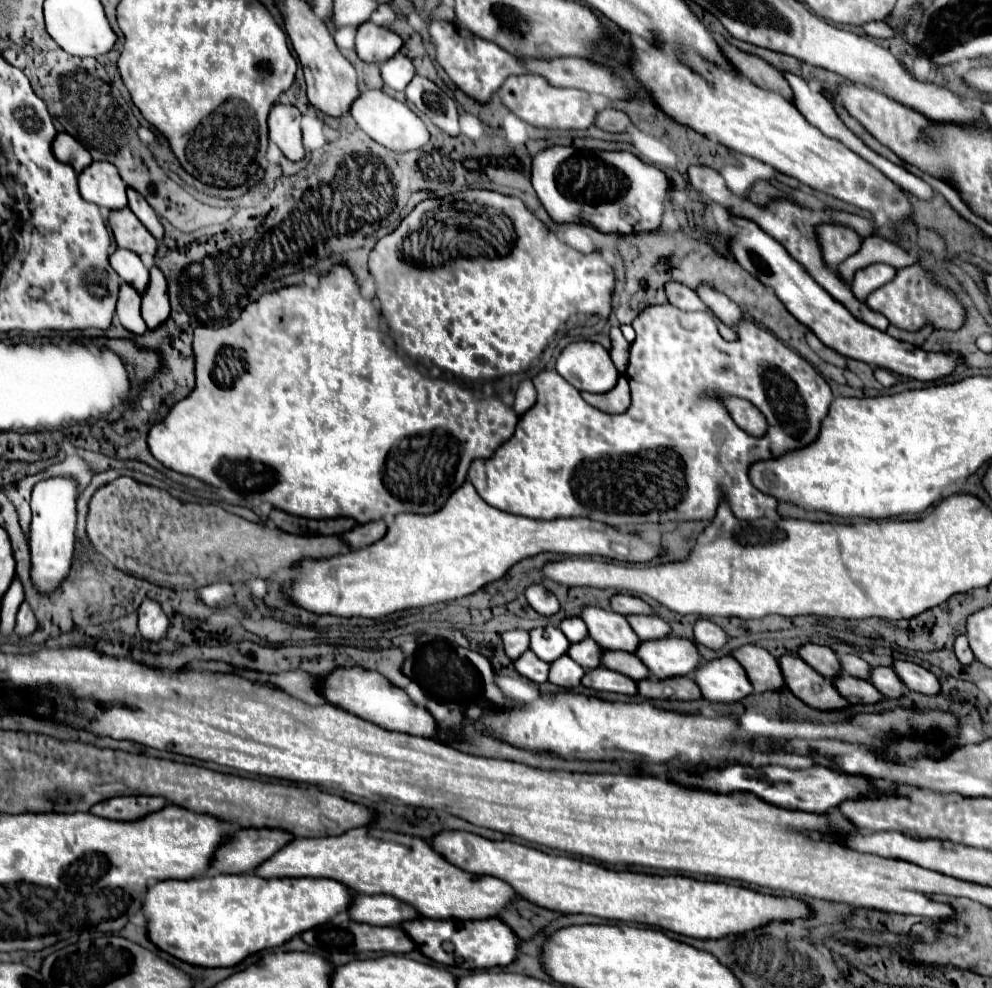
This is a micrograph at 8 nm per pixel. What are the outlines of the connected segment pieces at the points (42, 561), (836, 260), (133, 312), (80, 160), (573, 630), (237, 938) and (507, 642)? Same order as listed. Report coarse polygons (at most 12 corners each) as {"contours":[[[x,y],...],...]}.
{"contours":[[[77,483],[31,495],[31,583],[49,595],[69,577]],[[821,225],[827,265],[839,265],[861,245],[851,229]],[[123,283],[117,317],[135,335],[147,329],[141,319],[141,295]],[[59,133],[53,153],[81,173],[93,163],[89,151],[69,133]],[[567,617],[559,629],[571,643],[587,637],[581,617]],[[169,879],[143,913],[159,949],[231,967],[347,911],[333,879]],[[527,631],[501,635],[507,657],[513,661],[529,649]]]}

